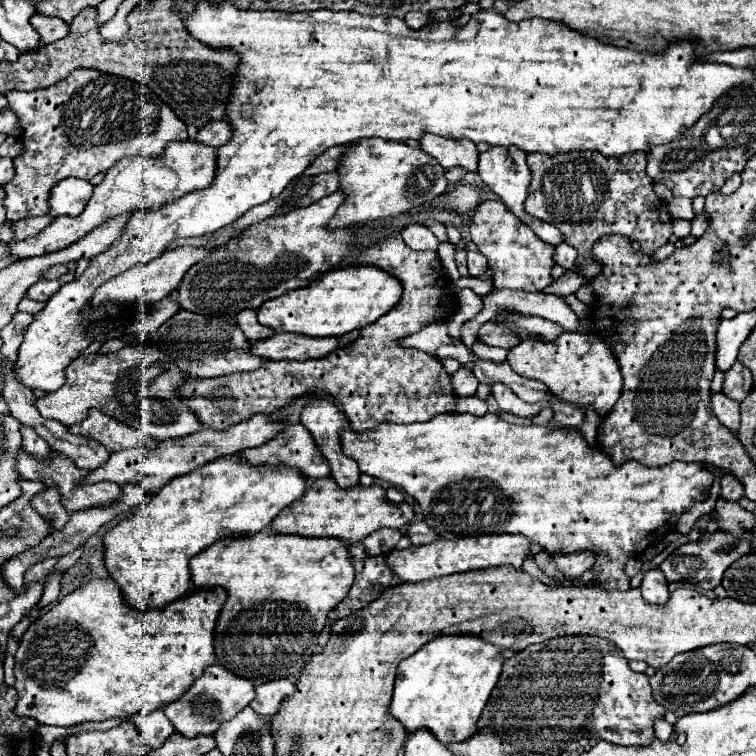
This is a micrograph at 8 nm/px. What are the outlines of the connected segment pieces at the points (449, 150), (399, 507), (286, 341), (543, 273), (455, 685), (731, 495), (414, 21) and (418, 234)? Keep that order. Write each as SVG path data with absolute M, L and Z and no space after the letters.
M423 135L419 145L425 153L435 157L441 167L449 169L455 165L463 165L467 171L477 171L477 149L469 139L443 139L439 135Z
M327 477L327 479L315 479L301 499L291 503L291 507L281 511L273 519L271 529L275 533L295 533L305 537L339 537L347 543L357 543L381 527L403 529L413 521L413 517L415 517L413 505L387 501L385 489L381 485L371 487L359 485L351 487L351 491L343 491L343 487L335 483L335 479Z
M271 335L269 339L255 341L251 345L251 351L259 357L265 359L295 359L295 361L305 361L305 359L315 359L315 357L325 357L331 351L341 349L339 337L335 339L311 339L303 335Z
M483 201L471 223L471 239L477 249L487 257L489 269L493 271L493 291L515 289L515 291L543 291L553 283L551 269L555 267L555 247L541 241L529 225L519 221L501 201Z
M437 635L427 641L415 655L403 659L397 667L395 691L391 699L391 715L403 723L407 731L427 727L443 745L453 741L465 741L477 731L477 719L499 681L503 669L501 649L479 635Z
M723 473L723 477L721 477L721 497L729 499L729 501L737 501L743 495L745 495L743 483L739 483L739 479L735 479L735 475Z
M411 11L405 15L405 23L411 27L411 29L419 29L419 27L425 27L429 21L429 17L425 13L419 13L419 11Z
M419 223L405 225L405 229L401 231L401 235L403 235L403 241L405 241L411 249L437 251L437 247L439 247L437 237L435 237L425 225L419 225Z

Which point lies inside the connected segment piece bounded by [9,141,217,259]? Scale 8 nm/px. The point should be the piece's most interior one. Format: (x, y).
(140, 183)

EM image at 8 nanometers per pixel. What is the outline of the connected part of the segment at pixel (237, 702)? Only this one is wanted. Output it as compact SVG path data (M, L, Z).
M209 665L205 673L191 685L191 689L181 699L165 705L163 711L167 719L175 725L175 729L185 737L213 735L219 729L219 723L233 719L253 699L255 699L255 685L251 679L231 675L231 671L227 671L221 665Z

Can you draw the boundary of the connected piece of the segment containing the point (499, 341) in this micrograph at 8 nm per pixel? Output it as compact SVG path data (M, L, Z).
M491 321L491 323L485 323L477 337L487 343L487 345L495 345L495 347L505 347L505 349L511 349L519 343L519 337L517 333L513 333L511 329L507 329L503 323L497 323L497 321Z

